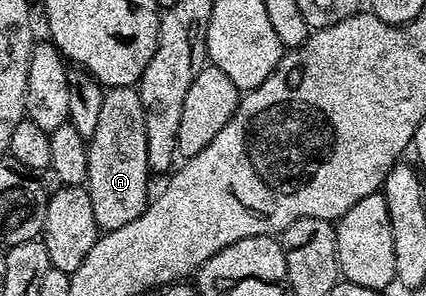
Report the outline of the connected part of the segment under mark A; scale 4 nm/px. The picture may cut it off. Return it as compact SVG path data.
M112 86L106 90L104 104L100 108L100 117L98 123L96 123L96 132L88 139L86 151L88 152L88 176L86 177L85 187L92 196L92 212L96 215L96 224L99 231L115 230L116 228L124 228L124 224L132 224L132 220L136 220L136 216L140 216L146 210L152 197L152 189L150 190L152 171L148 164L148 128L144 128L144 104L140 104L140 96L134 86Z

